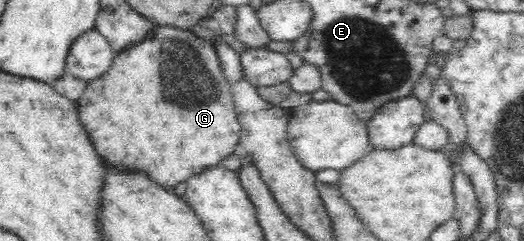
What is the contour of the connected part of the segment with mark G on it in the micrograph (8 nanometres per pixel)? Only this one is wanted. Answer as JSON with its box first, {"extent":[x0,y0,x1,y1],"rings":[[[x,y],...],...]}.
{"extent":[76,25,241,188],"rings":[[[155,25],[144,38],[115,51],[112,66],[106,73],[87,82],[76,105],[80,122],[98,154],[108,156],[108,160],[118,164],[142,168],[166,188],[239,152],[241,126],[216,45],[192,29]]]}

